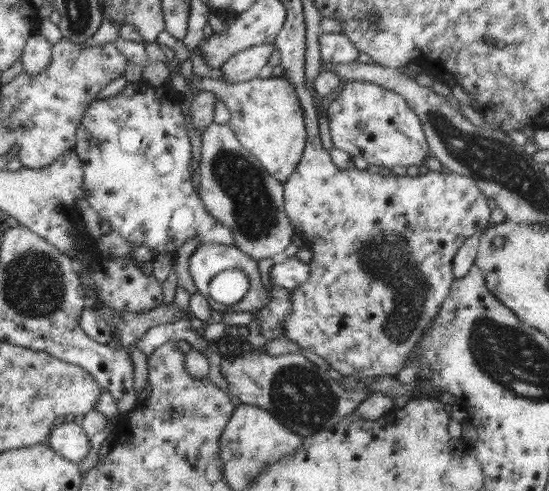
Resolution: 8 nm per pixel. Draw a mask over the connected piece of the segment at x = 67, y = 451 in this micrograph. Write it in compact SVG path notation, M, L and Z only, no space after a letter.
M62 422L53 426L45 443L68 461L79 463L90 451L91 443L82 426L76 422Z

